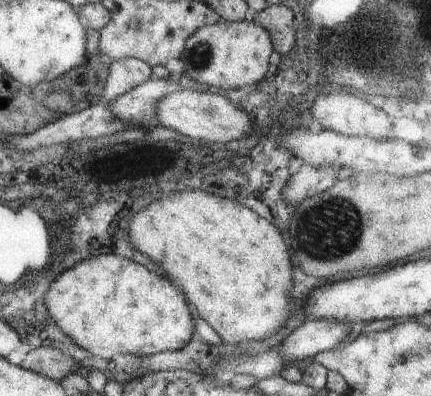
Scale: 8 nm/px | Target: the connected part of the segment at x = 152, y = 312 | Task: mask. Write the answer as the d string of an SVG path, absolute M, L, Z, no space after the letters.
M119 255L89 257L71 269L63 271L47 290L44 304L57 324L81 349L109 361L114 355L149 356L164 351L181 349L196 334L195 311L183 292L167 277L159 277L141 264Z

